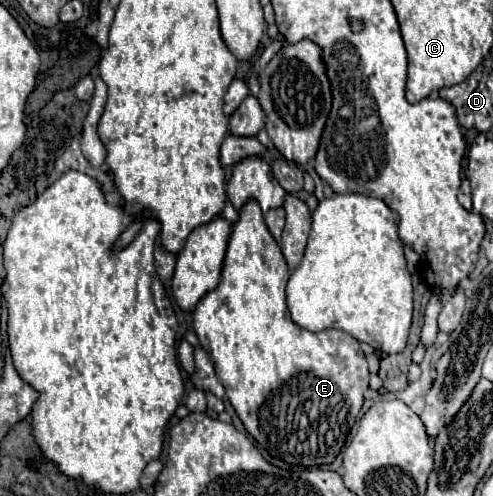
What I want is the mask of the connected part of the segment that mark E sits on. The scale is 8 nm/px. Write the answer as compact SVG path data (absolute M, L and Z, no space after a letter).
M246 201L238 211L238 221L232 227L220 283L194 307L192 327L246 431L262 447L266 447L270 455L290 465L320 467L334 461L356 419L356 411L362 407L362 393L368 389L368 363L360 343L346 331L324 329L314 333L298 327L292 321L284 293L288 277L290 273L286 259L264 223L258 201Z

